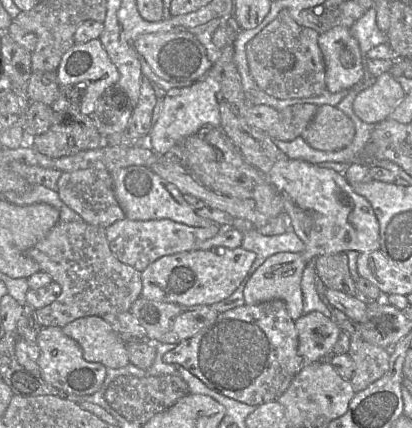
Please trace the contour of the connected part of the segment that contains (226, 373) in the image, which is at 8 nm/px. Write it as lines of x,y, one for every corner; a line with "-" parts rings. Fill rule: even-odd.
281,300
255,305
244,304
219,313
211,324
195,336
181,341
174,349
166,352
163,361
181,365
214,392
252,406
276,401
303,368
302,358
298,354
295,321
290,317
286,304

